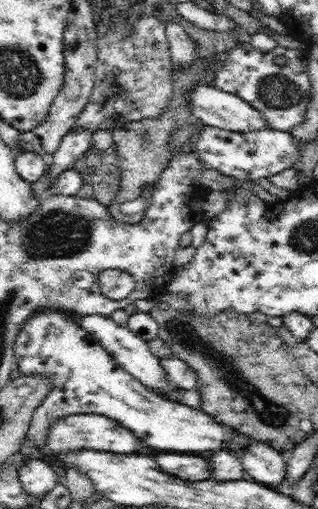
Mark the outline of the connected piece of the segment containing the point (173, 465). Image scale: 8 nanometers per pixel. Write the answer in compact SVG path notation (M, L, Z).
M174 453L159 454L156 462L165 473L190 482L202 481L211 475L209 465L211 461L196 455L188 457L188 455L174 455Z

